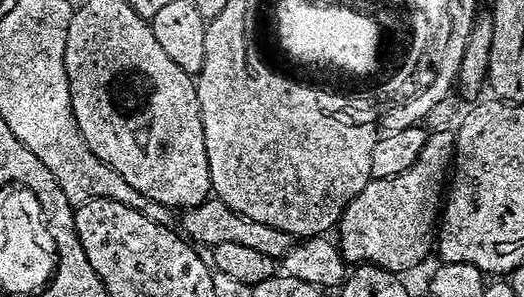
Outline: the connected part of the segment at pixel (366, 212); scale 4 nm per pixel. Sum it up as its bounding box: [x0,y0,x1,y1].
[337,131,456,275]

